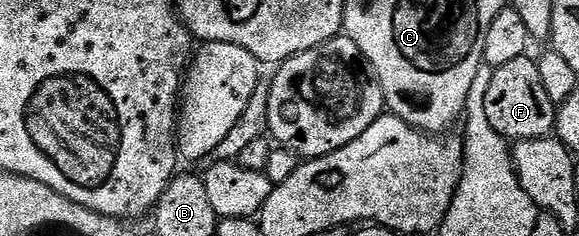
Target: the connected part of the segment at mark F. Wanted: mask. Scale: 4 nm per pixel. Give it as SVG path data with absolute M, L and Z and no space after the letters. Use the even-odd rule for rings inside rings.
M528 55L493 69L493 77L487 86L485 105L491 126L495 126L497 133L510 142L544 140L557 126L558 105L553 104L551 98L547 98L543 81L539 79L537 61Z

